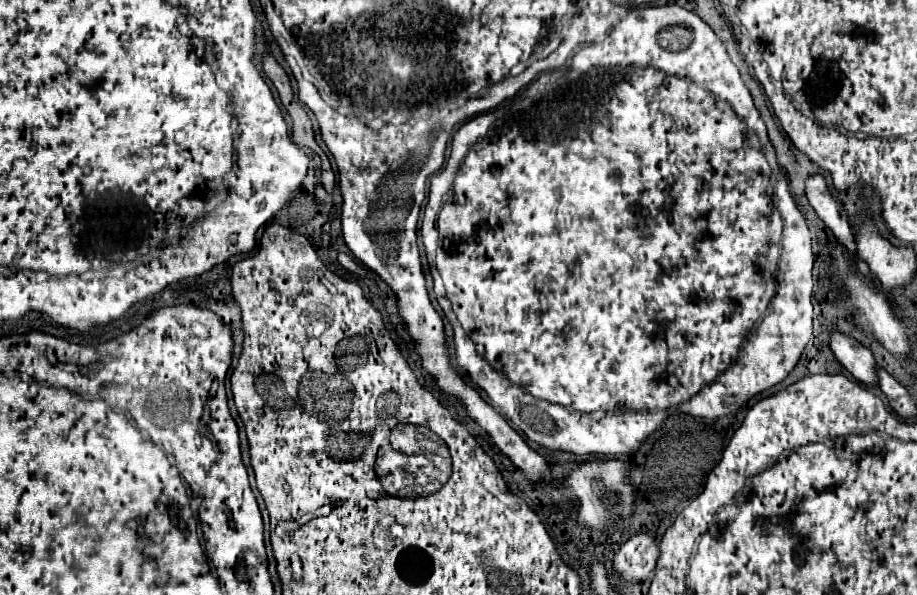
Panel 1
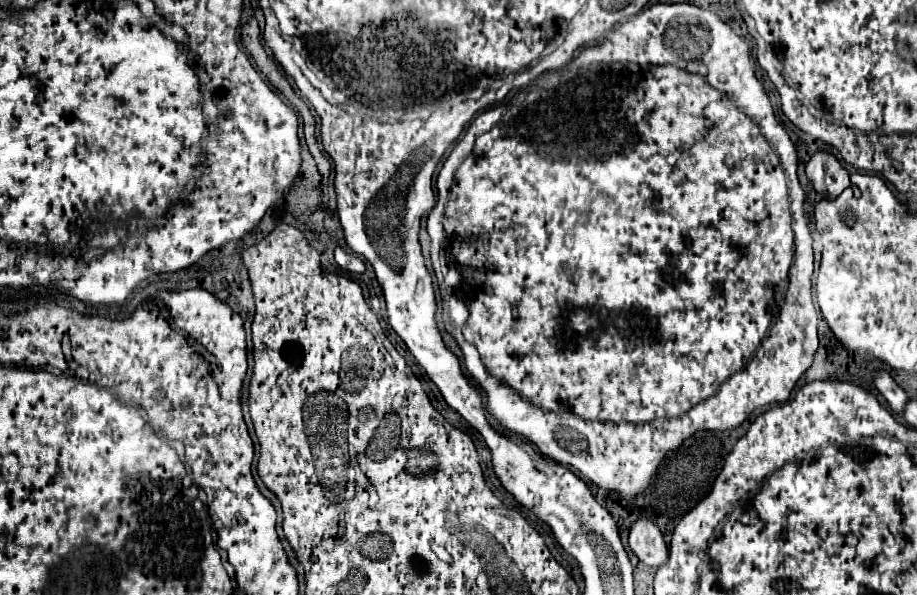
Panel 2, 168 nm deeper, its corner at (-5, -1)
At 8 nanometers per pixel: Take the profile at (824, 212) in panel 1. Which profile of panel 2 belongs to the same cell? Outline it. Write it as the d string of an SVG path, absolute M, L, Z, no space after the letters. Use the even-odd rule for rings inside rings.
M818 151L812 155L806 165L806 177L822 197L838 197L846 187L850 187L848 171L832 153L826 151Z

